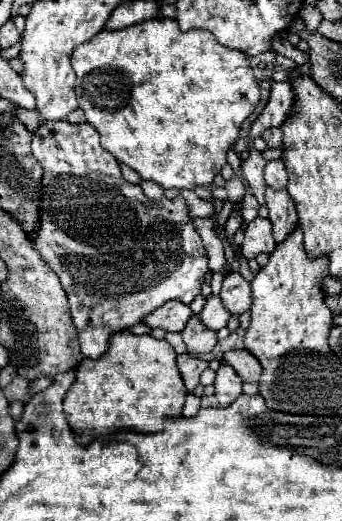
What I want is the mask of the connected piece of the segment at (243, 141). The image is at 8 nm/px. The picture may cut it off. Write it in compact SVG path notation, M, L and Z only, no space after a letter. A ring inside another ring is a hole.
M274 81L272 83L272 89L270 89L270 99L268 99L264 111L250 125L248 135L246 137L240 137L236 141L234 149L238 153L242 153L242 151L248 149L248 145L250 145L252 139L256 139L256 137L262 135L262 131L266 131L270 127L280 127L286 121L286 117L290 115L292 105L294 105L294 91L292 91L292 87L288 83L276 83Z

